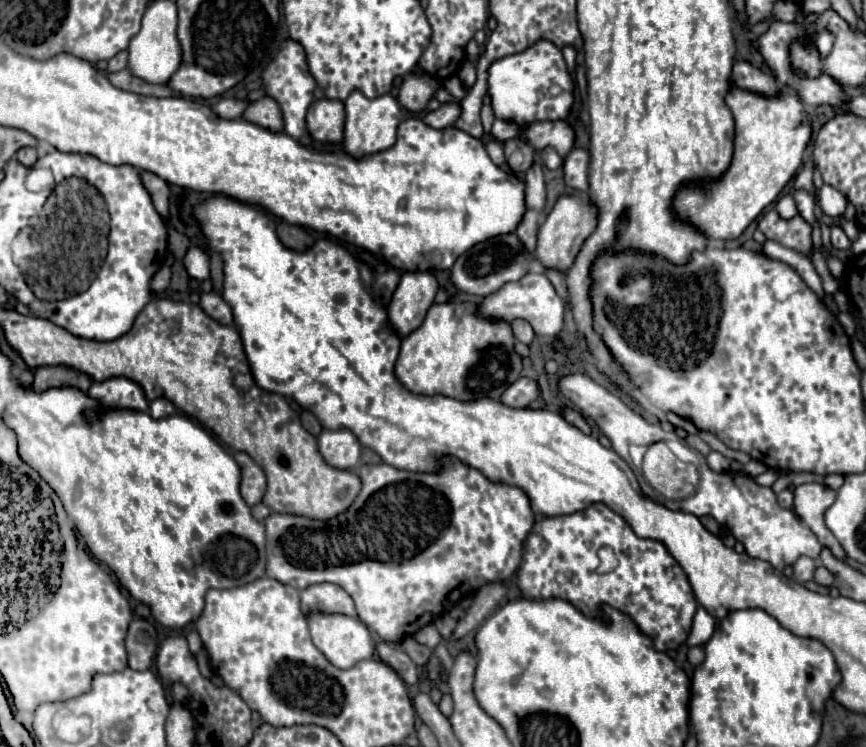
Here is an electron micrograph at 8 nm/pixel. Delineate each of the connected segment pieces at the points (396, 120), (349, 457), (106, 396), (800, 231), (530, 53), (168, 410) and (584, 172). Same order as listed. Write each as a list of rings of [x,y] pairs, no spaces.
[[[354,90],[346,104],[346,130],[344,130],[344,150],[352,156],[366,156],[374,152],[382,152],[396,142],[396,128],[402,122],[402,110],[398,100],[392,94],[382,94],[374,100],[364,100],[360,90]]]
[[[322,430],[318,448],[324,460],[338,470],[356,470],[360,466],[362,444],[350,430]]]
[[[110,378],[104,382],[94,382],[88,390],[88,396],[98,402],[96,410],[86,410],[86,418],[92,420],[92,414],[106,410],[138,410],[146,412],[148,402],[138,384],[126,378]]]
[[[770,210],[762,216],[758,228],[768,240],[778,240],[788,248],[798,248],[798,252],[806,252],[806,256],[810,256],[810,226],[800,216],[792,220],[782,220],[776,210]]]
[[[540,40],[526,52],[498,58],[488,68],[488,94],[496,118],[514,120],[524,126],[538,120],[562,120],[570,114],[574,102],[574,84],[566,72],[566,62],[560,48],[548,40]]]
[[[154,400],[154,402],[150,402],[150,416],[152,418],[168,418],[174,412],[176,412],[176,408],[168,400]]]
[[[582,148],[572,150],[564,160],[564,182],[570,188],[588,192],[588,168],[590,168],[588,150],[582,150]]]

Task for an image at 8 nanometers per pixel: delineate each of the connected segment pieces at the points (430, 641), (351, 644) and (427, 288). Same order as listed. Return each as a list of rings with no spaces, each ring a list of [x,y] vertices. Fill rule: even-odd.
[[[428,624],[428,626],[420,628],[420,630],[414,634],[414,640],[416,640],[418,644],[428,646],[430,650],[434,650],[436,646],[440,646],[440,642],[446,642],[446,640],[440,636],[440,632],[438,632],[432,624]]]
[[[310,614],[308,626],[312,634],[314,646],[336,666],[336,668],[352,668],[360,660],[368,660],[374,656],[374,640],[368,628],[352,616],[338,616],[338,614]]]
[[[406,272],[388,304],[388,316],[400,336],[410,334],[422,324],[434,302],[438,280],[430,272]]]

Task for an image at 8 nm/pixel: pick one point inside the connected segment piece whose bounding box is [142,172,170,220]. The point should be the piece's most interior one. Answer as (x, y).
(158, 188)

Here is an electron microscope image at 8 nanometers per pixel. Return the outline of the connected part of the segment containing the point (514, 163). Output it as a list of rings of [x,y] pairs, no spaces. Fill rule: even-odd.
[[[506,140],[504,152],[506,152],[506,164],[514,174],[526,172],[534,164],[534,148],[524,144],[522,140]]]

